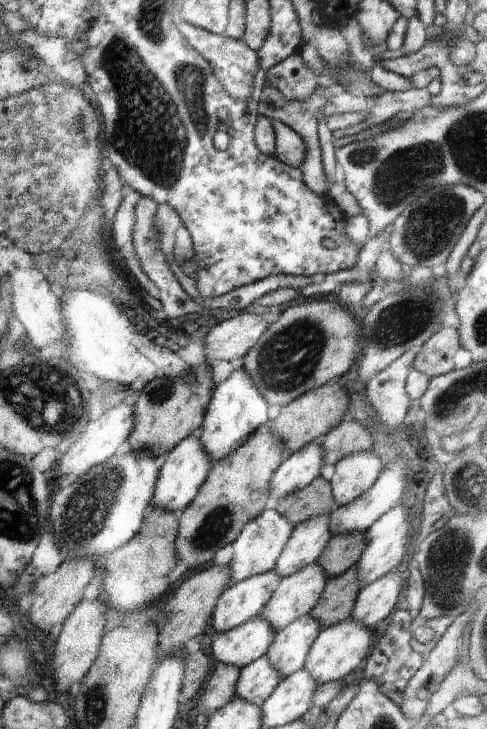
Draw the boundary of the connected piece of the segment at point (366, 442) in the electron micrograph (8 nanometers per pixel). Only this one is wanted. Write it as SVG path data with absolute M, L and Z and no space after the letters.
M346 419L343 425L336 426L322 439L321 446L327 451L325 463L336 465L340 458L348 457L348 454L370 450L372 434L362 424Z

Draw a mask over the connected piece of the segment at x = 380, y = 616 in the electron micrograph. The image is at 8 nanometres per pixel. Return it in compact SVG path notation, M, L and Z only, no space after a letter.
M396 570L392 574L384 574L383 578L376 578L375 582L362 588L355 604L351 618L360 622L363 626L372 626L382 620L387 621L386 616L394 610L398 596L400 596L402 580L396 576Z

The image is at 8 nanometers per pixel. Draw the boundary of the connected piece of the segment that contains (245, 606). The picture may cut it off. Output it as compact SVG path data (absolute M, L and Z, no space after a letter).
M275 569L232 584L220 598L212 618L213 631L227 632L259 617L281 580Z

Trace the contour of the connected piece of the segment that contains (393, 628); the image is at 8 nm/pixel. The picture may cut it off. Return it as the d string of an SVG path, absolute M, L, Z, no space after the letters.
M398 610L395 614L392 614L392 619L385 624L381 635L378 637L376 646L372 648L371 657L368 658L364 669L364 679L378 683L379 690L398 706L403 704L404 690L408 682L420 670L420 666L426 660L422 654L412 649L412 622L413 619L406 610Z

